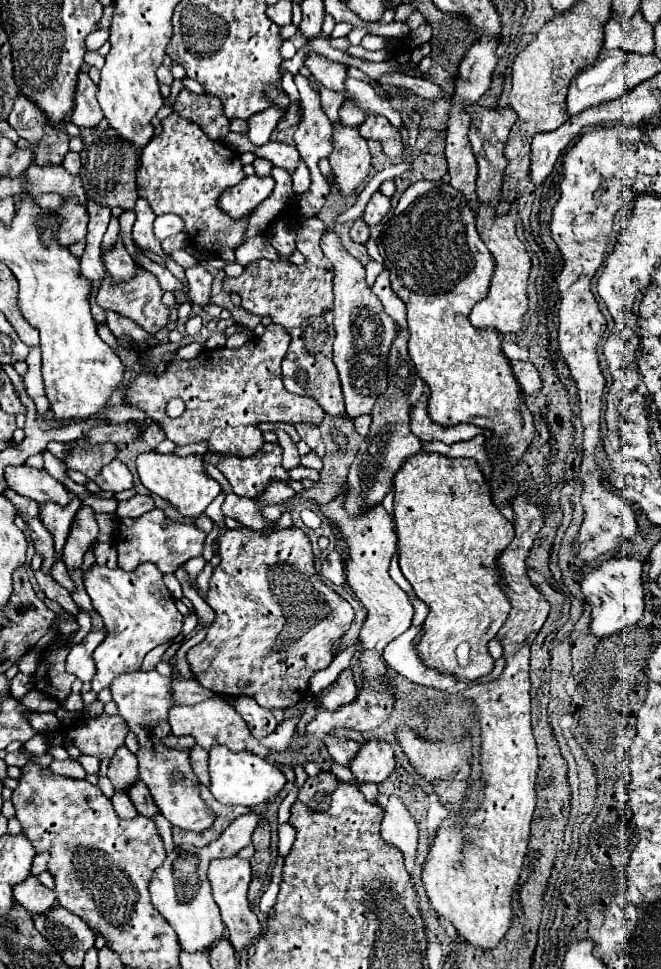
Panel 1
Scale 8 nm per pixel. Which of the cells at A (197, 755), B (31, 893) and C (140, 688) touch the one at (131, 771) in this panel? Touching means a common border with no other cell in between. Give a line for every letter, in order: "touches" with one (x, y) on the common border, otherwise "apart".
A: apart
B: apart
C: touches (137, 766)

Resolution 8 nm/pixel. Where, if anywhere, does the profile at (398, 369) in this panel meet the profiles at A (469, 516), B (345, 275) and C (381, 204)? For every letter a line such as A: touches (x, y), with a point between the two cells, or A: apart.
A: touches (403, 464)
B: touches (386, 372)
C: apart

